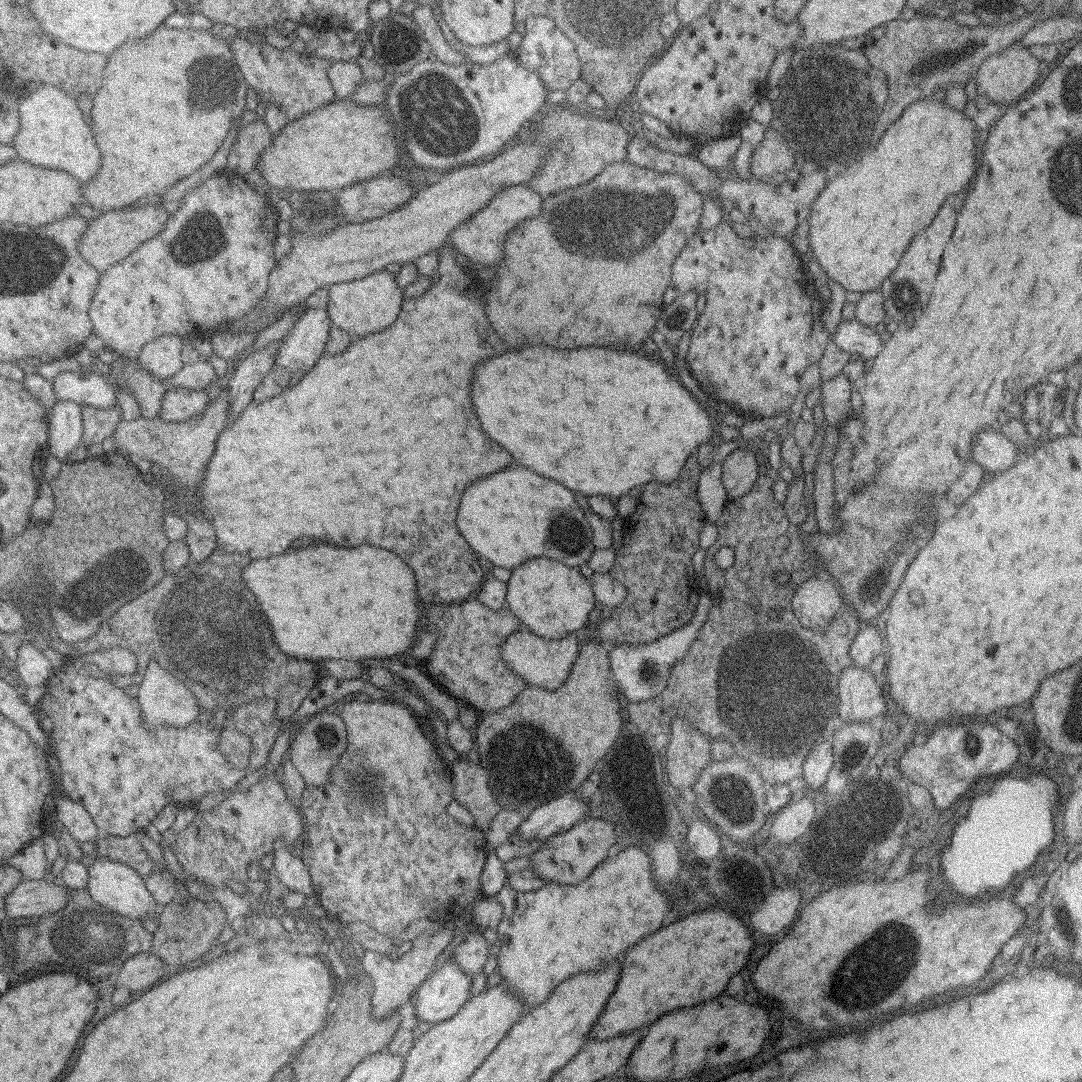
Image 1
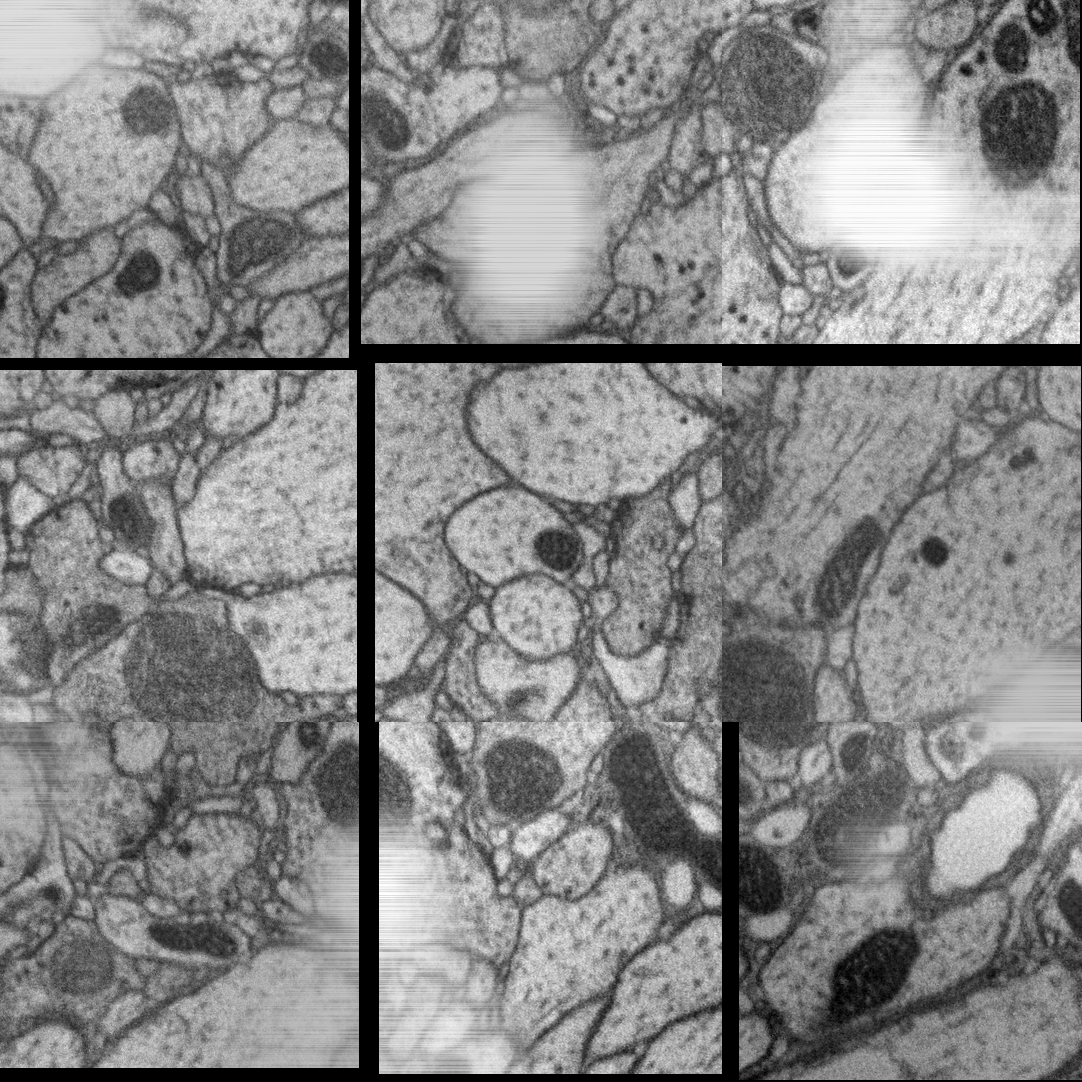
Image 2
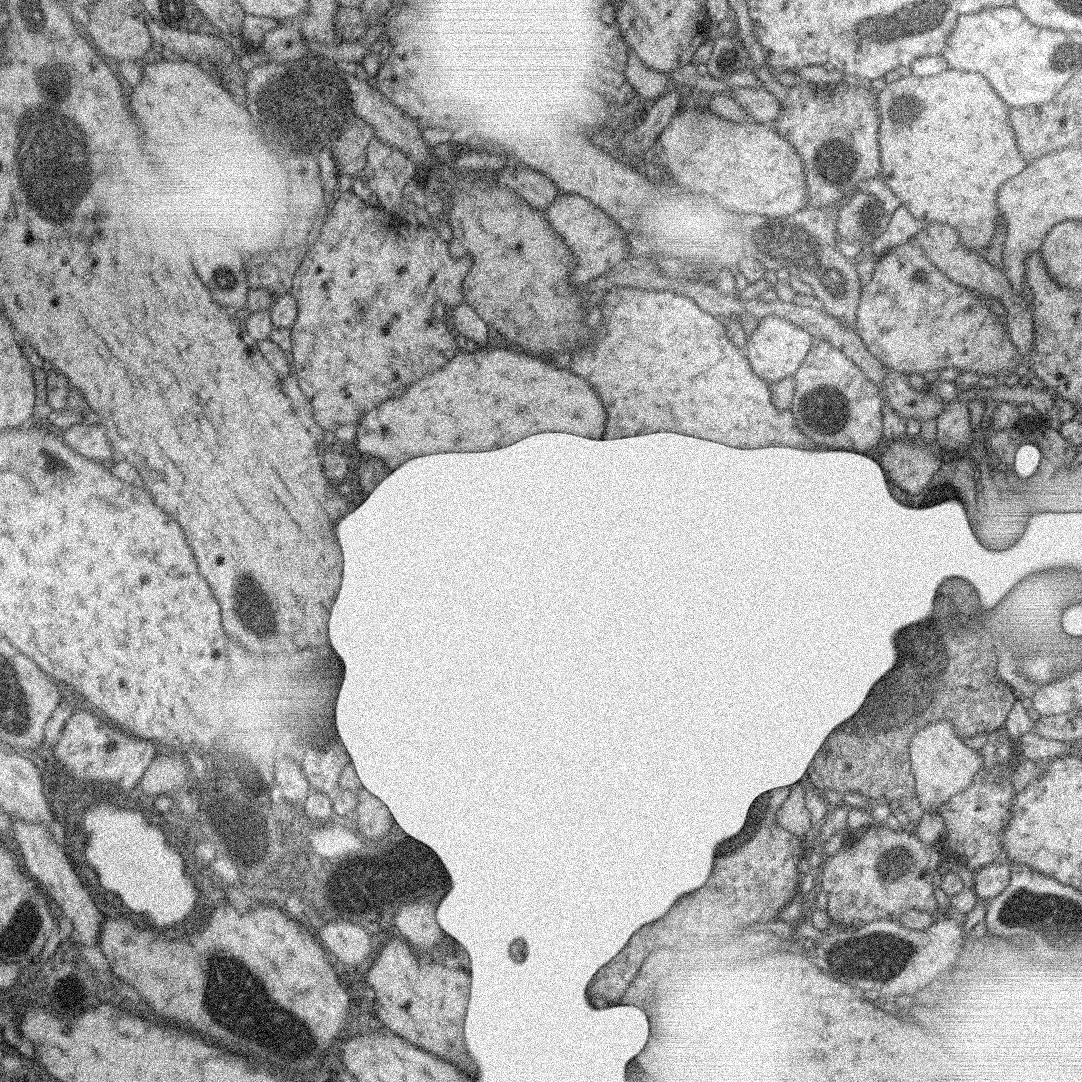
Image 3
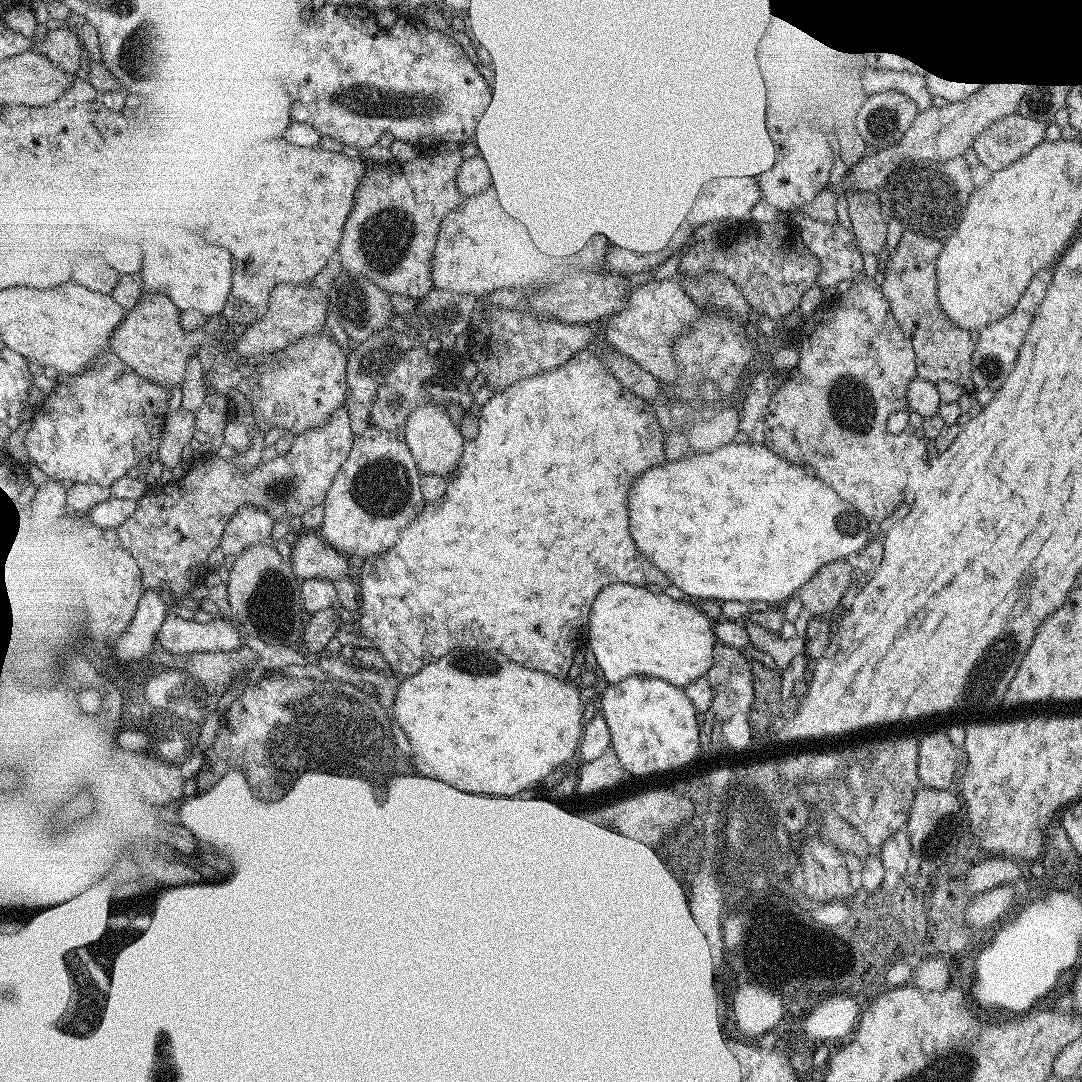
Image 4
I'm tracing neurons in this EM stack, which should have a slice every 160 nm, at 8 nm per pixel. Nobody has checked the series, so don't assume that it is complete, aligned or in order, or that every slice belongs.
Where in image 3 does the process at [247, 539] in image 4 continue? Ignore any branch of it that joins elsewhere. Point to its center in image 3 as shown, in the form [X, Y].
[954, 431]

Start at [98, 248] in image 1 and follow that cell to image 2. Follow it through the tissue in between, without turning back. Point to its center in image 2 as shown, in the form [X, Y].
[68, 274]

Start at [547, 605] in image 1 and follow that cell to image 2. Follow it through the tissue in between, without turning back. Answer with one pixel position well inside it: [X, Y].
[540, 619]

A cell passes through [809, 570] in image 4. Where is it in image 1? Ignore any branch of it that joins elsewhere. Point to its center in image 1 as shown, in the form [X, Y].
[602, 422]

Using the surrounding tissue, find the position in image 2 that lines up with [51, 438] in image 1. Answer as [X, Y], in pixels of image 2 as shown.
[6, 494]

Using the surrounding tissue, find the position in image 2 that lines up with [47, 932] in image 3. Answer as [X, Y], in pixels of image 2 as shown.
[1051, 929]

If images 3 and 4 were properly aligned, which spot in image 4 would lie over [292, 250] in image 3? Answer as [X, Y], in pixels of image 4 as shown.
[917, 336]

